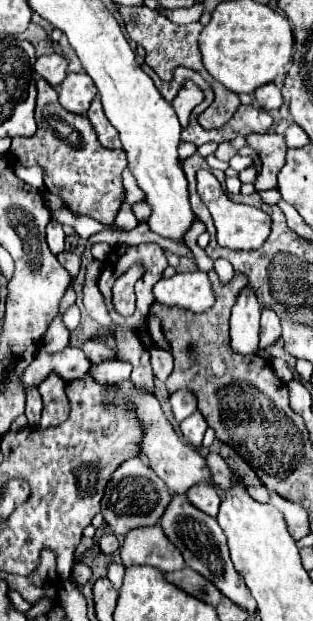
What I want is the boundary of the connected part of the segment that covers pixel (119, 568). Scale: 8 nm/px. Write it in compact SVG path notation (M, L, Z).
M111 565L111 567L109 567L107 577L111 579L115 591L119 591L121 585L123 585L123 573L125 573L125 567L123 567L123 565Z

